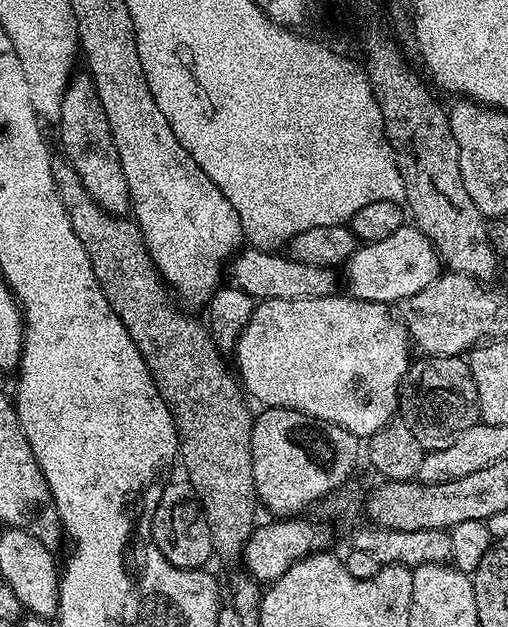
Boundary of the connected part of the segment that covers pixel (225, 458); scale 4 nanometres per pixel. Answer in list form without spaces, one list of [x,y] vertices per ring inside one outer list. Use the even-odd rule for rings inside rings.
[[[57,163],[54,171],[56,190],[64,200],[74,230],[80,235],[80,241],[90,254],[90,266],[94,266],[94,276],[98,278],[100,289],[106,294],[108,305],[112,307],[114,314],[118,314],[122,326],[126,326],[130,338],[134,338],[160,397],[164,400],[165,409],[172,414],[172,420],[176,424],[178,456],[181,461],[184,459],[184,468],[188,471],[187,483],[191,484],[198,494],[204,507],[206,522],[210,522],[212,551],[224,560],[241,559],[252,531],[258,526],[258,497],[252,469],[254,412],[248,409],[249,401],[241,381],[230,364],[228,369],[228,364],[224,361],[227,360],[225,353],[217,348],[207,323],[203,319],[195,320],[194,317],[168,305],[169,293],[152,267],[152,260],[144,247],[144,236],[140,233],[135,219],[111,216],[109,212],[102,210],[102,206],[98,206],[86,186],[82,186],[82,178],[78,178],[72,164]]]

